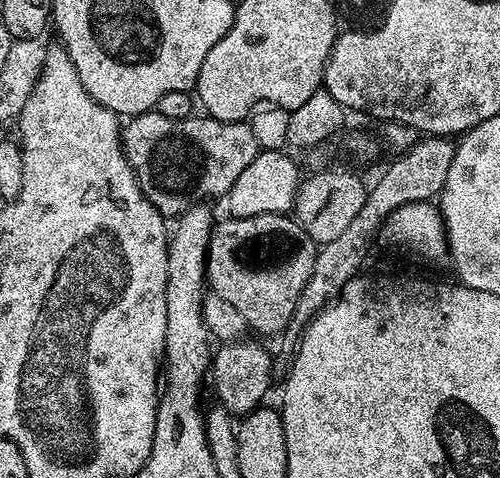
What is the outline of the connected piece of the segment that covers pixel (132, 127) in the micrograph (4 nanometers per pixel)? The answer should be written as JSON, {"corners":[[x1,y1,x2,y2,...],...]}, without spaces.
{"corners":[[152,109,143,115,128,118,122,124,123,152,133,169,136,181,139,182,139,188,164,217,178,217,192,206,194,199,191,198,195,195,195,171,199,174,199,187,205,194,223,197,261,150,257,137,253,137,250,122,230,123,210,117,202,118,192,117,173,121,173,117,165,117,158,109]]}

